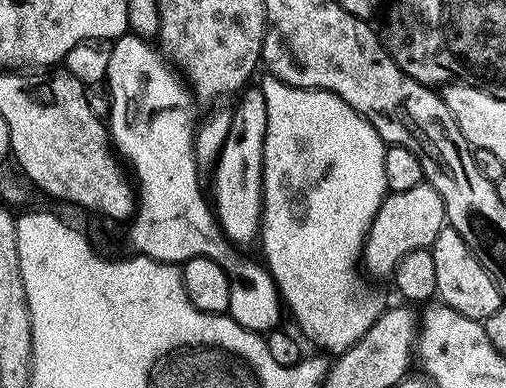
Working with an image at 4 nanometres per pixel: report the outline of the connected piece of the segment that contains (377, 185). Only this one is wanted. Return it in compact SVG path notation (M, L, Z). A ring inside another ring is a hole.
M266 77L260 83L262 96L268 109L268 125L266 126L266 140L262 146L262 221L260 224L260 244L262 243L262 255L264 266L274 279L274 284L278 286L278 294L282 296L283 304L294 314L294 319L298 322L298 327L315 343L318 347L323 347L326 351L341 353L347 351L364 333L368 331L376 320L382 315L384 304L382 299L374 291L369 291L362 284L362 279L358 276L360 271L360 260L364 255L366 245L366 234L380 209L383 199L388 194L385 181L385 153L387 144L382 142L381 137L372 129L372 125L352 105L348 105L338 95L330 91L320 91L312 87L293 87L287 83L281 83L273 77Z

